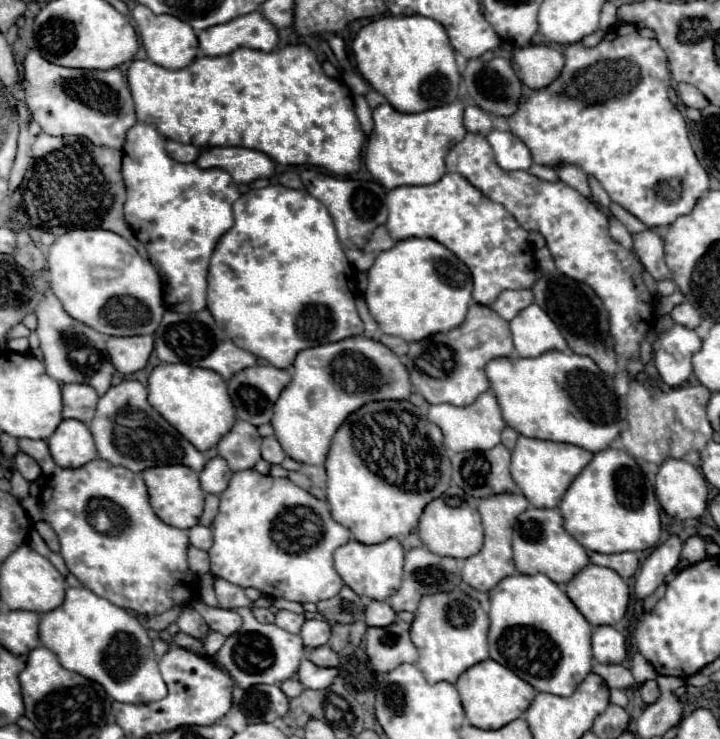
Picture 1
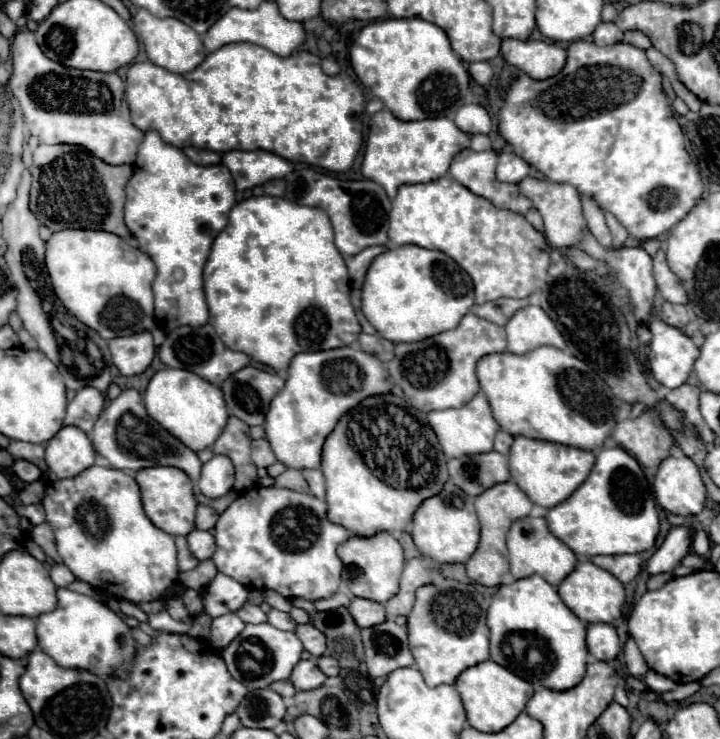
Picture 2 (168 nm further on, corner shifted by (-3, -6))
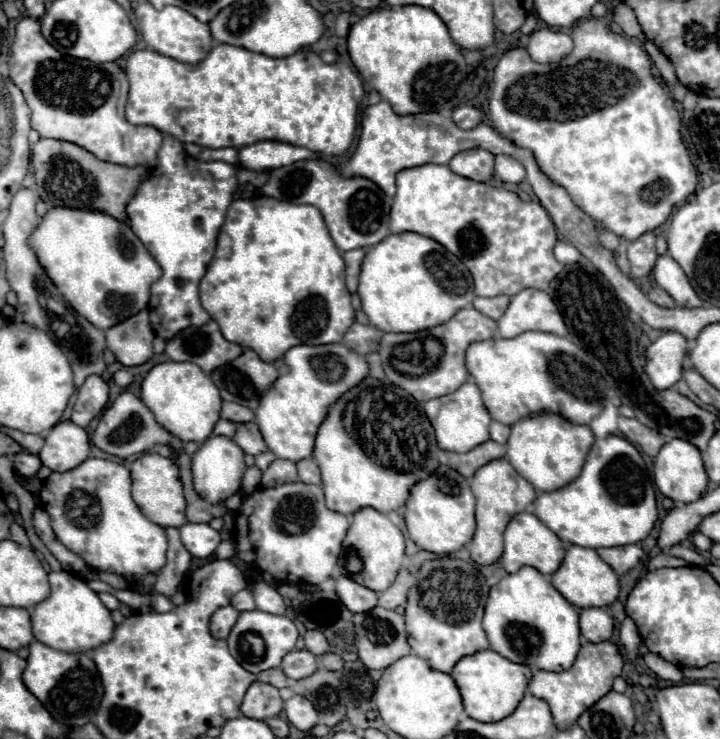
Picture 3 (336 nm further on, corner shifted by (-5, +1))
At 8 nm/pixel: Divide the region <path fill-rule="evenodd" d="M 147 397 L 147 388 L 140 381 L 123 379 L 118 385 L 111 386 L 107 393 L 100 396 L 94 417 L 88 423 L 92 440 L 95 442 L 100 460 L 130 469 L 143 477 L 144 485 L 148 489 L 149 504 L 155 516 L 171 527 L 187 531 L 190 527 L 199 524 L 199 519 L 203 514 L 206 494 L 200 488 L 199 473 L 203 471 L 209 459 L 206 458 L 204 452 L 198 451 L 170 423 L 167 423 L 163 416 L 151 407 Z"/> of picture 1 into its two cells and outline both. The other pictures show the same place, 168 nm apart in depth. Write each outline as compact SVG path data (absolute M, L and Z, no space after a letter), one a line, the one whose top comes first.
M124 379L118 385L111 386L107 393L100 396L94 417L92 421L88 423L92 440L94 440L96 445L98 458L107 461L108 464L127 468L139 474L141 474L144 469L173 464L185 465L199 474L203 471L204 465L208 463L209 459L206 458L204 452L198 451L198 449L191 445L191 442L187 441L181 433L177 432L170 423L167 423L167 421L163 419L163 416L151 407L147 397L147 388L141 384L140 381Z
M179 464L155 466L144 469L140 475L148 489L149 504L155 512L155 516L159 517L163 523L186 531L199 524L206 494L200 488L199 474L193 469Z

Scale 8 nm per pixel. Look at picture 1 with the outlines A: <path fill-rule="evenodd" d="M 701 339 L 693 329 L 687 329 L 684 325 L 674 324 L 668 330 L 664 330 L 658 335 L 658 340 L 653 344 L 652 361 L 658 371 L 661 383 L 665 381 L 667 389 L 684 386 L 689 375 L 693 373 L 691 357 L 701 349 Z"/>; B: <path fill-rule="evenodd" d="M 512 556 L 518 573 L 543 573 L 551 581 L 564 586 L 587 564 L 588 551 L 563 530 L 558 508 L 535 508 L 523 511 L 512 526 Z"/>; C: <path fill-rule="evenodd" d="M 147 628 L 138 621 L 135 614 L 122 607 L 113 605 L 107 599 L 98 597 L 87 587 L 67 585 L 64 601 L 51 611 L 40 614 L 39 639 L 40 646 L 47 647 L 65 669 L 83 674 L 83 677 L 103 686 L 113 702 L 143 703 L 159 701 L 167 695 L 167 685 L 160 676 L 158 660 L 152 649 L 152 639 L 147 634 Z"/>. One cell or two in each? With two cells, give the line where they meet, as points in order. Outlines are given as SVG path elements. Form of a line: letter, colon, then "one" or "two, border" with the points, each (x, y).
A: one
B: one
C: one

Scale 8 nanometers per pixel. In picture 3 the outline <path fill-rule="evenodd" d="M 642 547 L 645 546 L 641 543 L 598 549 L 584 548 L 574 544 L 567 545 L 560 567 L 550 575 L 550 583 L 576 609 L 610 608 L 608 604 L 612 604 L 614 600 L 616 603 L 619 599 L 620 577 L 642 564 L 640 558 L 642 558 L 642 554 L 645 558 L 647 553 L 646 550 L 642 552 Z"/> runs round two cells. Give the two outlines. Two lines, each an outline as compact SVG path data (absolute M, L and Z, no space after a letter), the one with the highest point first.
M628 544L624 546L615 547L602 547L596 549L600 559L604 560L605 564L608 564L612 571L621 577L626 575L630 570L633 570L638 565L642 564L640 558L645 558L646 550L642 552L644 544Z
M574 544L565 547L565 554L561 560L560 567L556 572L550 575L550 583L573 604L576 609L605 607L610 608L608 604L618 602L619 593L621 591L620 577L612 571L612 568L600 559L596 549L575 546Z

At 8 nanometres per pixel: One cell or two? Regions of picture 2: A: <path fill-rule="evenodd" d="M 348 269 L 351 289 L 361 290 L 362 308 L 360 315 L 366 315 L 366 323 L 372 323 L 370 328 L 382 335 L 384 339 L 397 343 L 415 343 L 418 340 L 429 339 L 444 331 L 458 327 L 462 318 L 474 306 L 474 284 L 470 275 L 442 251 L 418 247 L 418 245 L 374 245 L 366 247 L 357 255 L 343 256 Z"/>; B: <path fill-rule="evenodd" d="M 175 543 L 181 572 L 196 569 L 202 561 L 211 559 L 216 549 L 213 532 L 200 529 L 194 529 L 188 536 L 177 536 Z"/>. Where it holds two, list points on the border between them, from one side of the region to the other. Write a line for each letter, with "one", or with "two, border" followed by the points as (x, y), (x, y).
A: two, border (390, 247), (380, 252), (371, 261), (361, 289)
B: two, border (186, 536), (187, 547), (200, 562)

